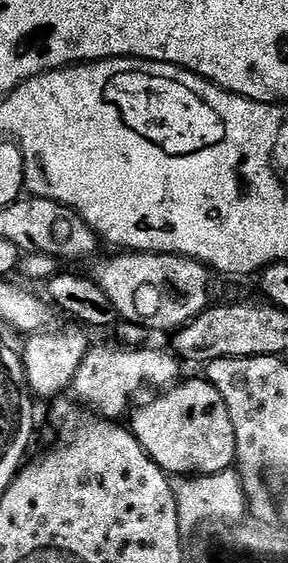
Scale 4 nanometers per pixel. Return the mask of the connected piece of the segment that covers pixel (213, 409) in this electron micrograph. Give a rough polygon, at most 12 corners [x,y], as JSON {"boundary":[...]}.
{"boundary":[[181,380],[131,415],[169,476],[236,460],[222,392]]}

